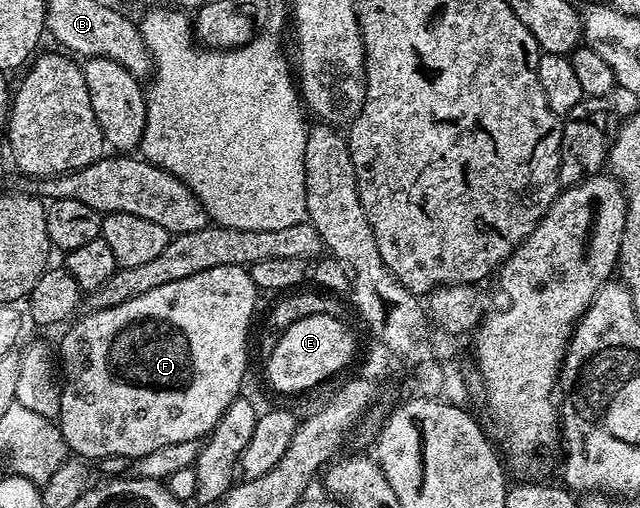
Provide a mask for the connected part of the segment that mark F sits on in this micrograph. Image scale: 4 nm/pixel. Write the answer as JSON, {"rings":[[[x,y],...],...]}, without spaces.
{"rings":[[[221,266],[208,268],[208,272],[200,272],[184,280],[172,280],[172,284],[160,284],[160,288],[144,292],[144,296],[136,296],[136,300],[124,300],[124,304],[116,304],[116,308],[83,313],[83,318],[79,317],[71,325],[69,332],[60,339],[62,366],[60,362],[56,425],[62,431],[69,449],[86,460],[101,460],[112,456],[135,459],[142,458],[148,452],[156,452],[156,448],[164,448],[164,444],[180,444],[193,438],[205,439],[220,420],[220,416],[224,416],[227,408],[243,393],[242,381],[246,378],[246,337],[250,334],[250,321],[254,318],[254,305],[257,304],[258,297],[260,291],[250,279],[249,269],[240,266]]]}

